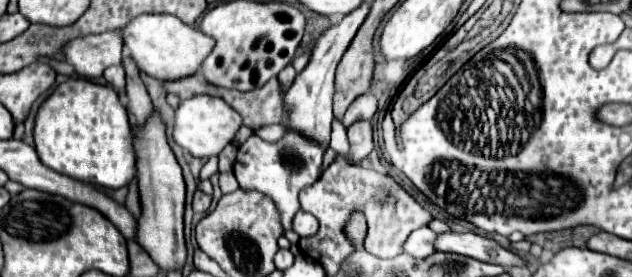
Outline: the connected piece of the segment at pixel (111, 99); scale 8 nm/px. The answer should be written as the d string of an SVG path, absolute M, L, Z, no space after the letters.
M68 78L40 104L36 112L36 124L34 124L34 146L42 164L80 182L98 184L116 190L130 184L132 178L136 176L136 156L132 150L132 126L128 122L126 108L122 106L114 88L94 84L86 78Z

